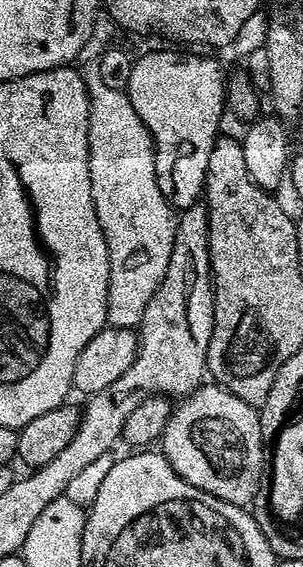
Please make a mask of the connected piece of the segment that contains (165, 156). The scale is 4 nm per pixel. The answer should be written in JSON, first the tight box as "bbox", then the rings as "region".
{"bbox":[126,51,225,209],"region":[[[149,51],[139,56],[133,61],[133,73],[129,73],[129,81],[126,85],[126,93],[129,101],[133,105],[133,109],[137,109],[137,117],[141,117],[143,124],[149,129],[151,140],[155,142],[155,176],[157,177],[157,185],[161,189],[161,193],[165,197],[165,201],[170,203],[176,209],[182,209],[200,202],[201,196],[204,194],[207,185],[207,170],[209,169],[209,152],[213,149],[213,141],[218,139],[221,134],[219,122],[225,116],[225,74],[223,75],[222,65],[211,57],[197,57],[189,55],[183,57],[173,51]]]}

